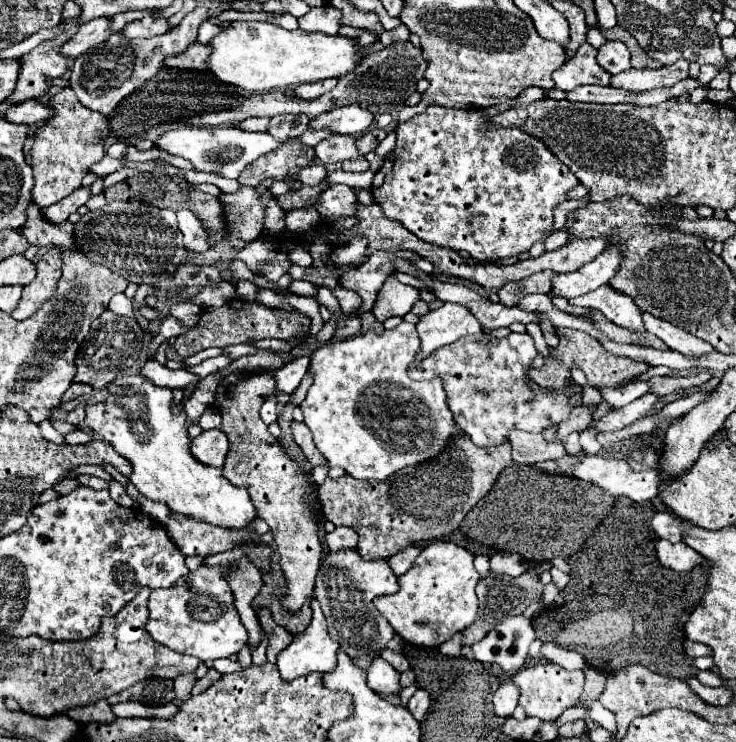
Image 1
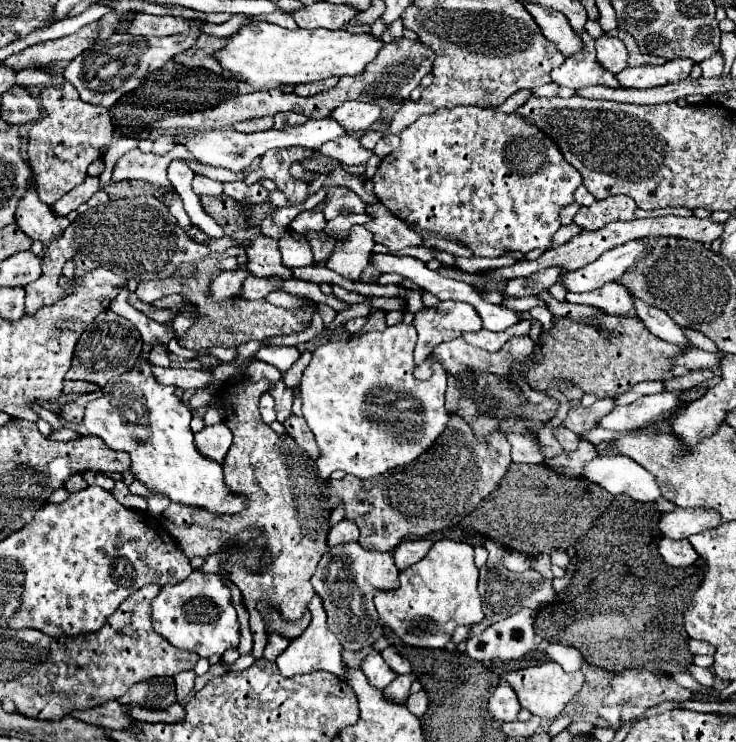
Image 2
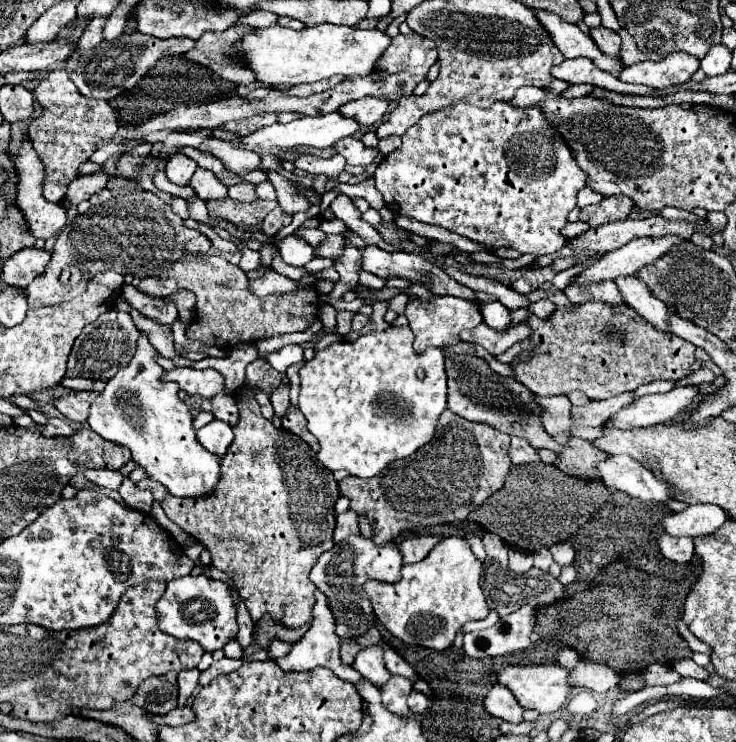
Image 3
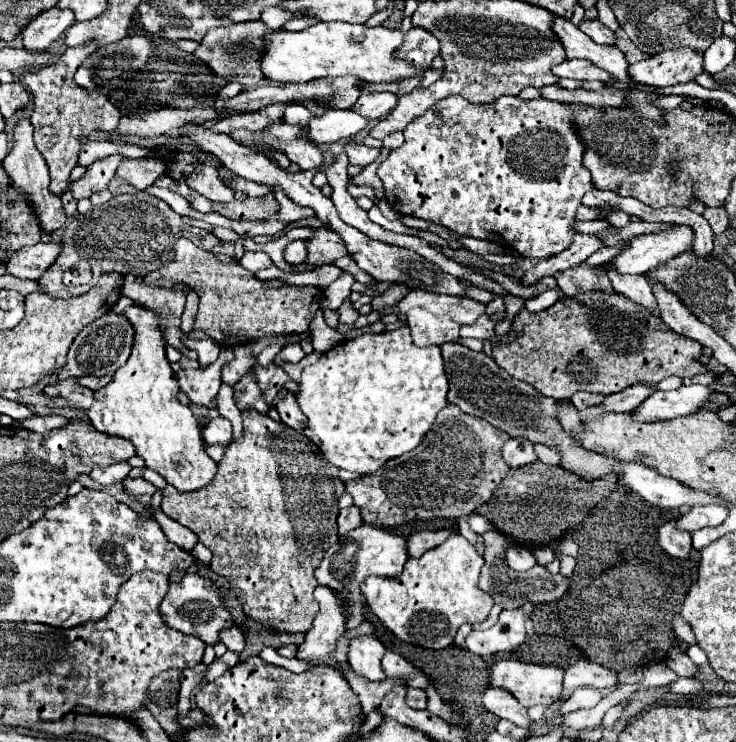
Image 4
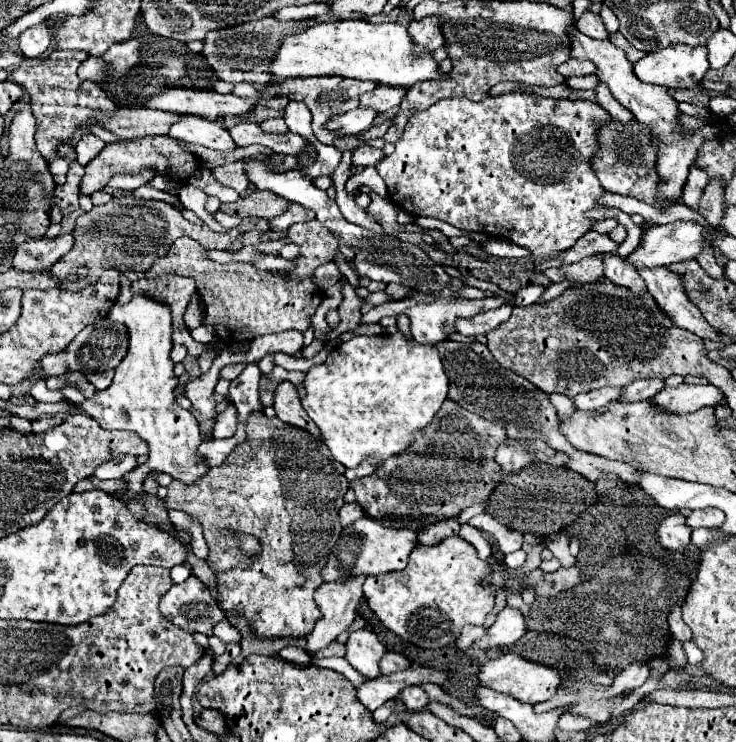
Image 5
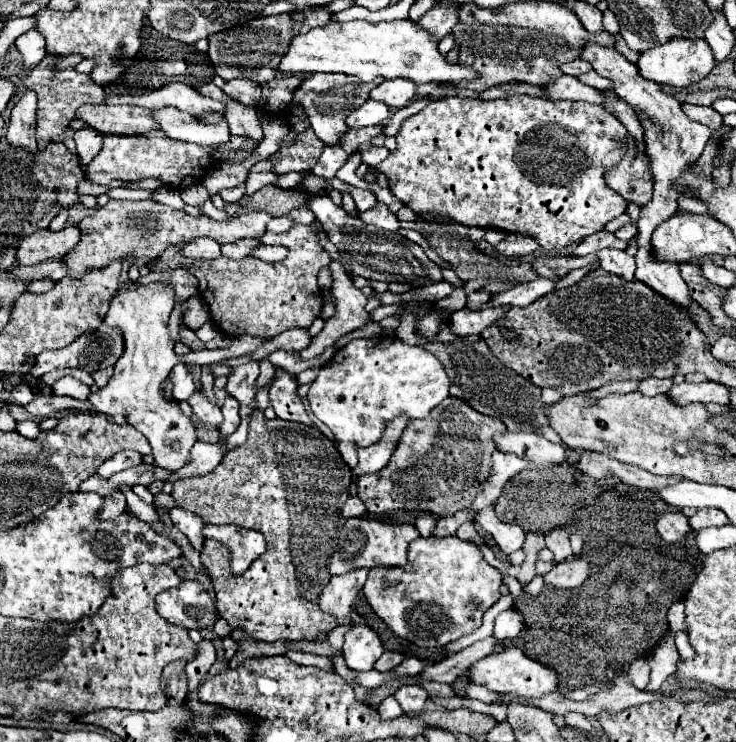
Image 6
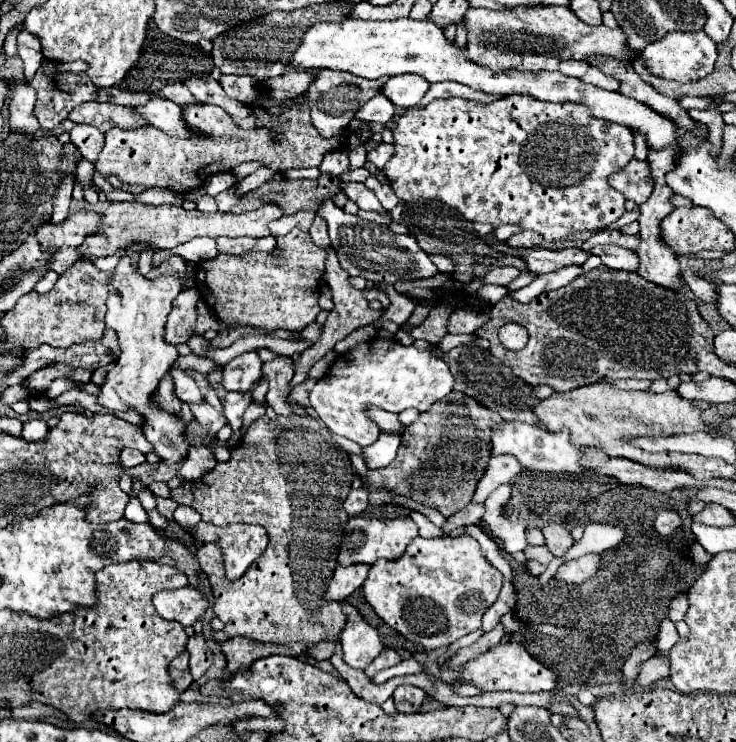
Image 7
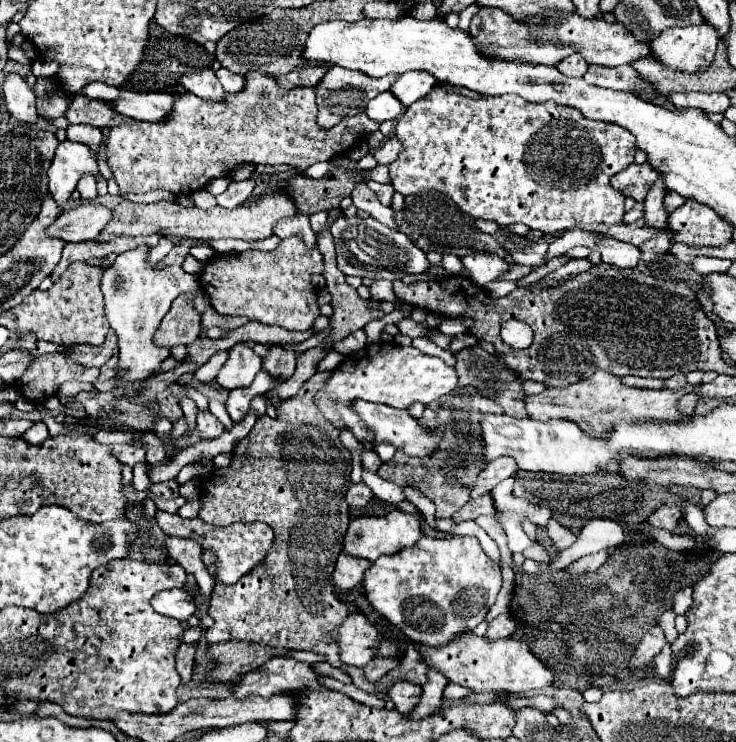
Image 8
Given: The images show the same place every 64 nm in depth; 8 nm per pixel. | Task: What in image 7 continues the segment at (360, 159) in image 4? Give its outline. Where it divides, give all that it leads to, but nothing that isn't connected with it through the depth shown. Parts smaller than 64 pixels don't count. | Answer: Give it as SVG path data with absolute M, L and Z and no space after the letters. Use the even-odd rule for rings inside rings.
M382 142L382 144L374 146L374 148L368 152L368 160L374 162L378 168L384 168L384 164L394 156L394 152L396 152L394 144L386 144L386 142Z

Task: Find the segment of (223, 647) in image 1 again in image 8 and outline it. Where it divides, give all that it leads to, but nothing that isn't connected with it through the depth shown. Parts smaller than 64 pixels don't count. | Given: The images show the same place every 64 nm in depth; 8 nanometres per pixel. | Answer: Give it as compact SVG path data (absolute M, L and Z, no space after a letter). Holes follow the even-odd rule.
M172 588L172 590L162 590L162 592L154 594L152 608L164 616L186 620L188 616L194 614L196 602L194 602L194 596L190 596L188 592L184 592L180 588Z

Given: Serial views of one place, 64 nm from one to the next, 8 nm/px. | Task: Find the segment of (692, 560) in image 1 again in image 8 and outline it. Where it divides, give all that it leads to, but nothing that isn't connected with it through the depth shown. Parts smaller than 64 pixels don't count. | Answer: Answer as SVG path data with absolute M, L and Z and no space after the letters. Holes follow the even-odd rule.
M660 506L658 510L654 510L652 514L650 514L650 518L648 518L648 522L652 524L652 526L658 526L658 528L666 528L666 530L674 530L676 528L676 524L678 524L678 520L680 520L680 516L682 516L682 512L680 512L680 508L678 506Z

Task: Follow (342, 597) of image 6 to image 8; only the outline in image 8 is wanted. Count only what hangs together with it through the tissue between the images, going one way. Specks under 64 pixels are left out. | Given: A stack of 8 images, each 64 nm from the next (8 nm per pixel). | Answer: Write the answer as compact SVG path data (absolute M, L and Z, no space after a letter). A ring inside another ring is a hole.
M342 552L336 560L336 568L334 568L334 584L338 590L352 590L364 576L364 570L370 568L372 562L370 560L362 560L358 556L348 556L346 552Z

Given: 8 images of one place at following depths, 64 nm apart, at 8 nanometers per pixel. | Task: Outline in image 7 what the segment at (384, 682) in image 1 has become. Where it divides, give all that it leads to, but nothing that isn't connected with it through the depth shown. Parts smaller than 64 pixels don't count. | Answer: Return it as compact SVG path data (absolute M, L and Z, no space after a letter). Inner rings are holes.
M366 620L348 622L340 634L344 660L358 670L364 670L382 650L382 642L378 630L372 628Z

